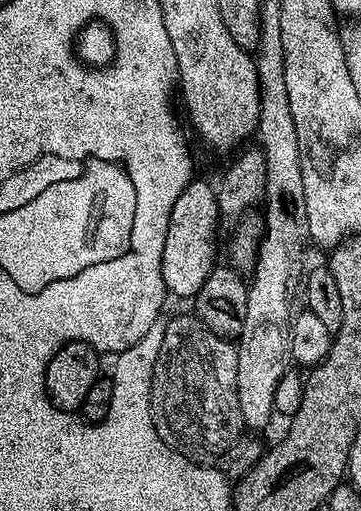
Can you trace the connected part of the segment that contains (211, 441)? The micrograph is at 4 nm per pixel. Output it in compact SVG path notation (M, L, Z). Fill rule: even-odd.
M195 316L176 317L162 329L162 351L158 351L152 376L152 422L162 439L178 455L199 465L211 466L242 436L244 416L238 403L238 355L229 338L214 335Z

